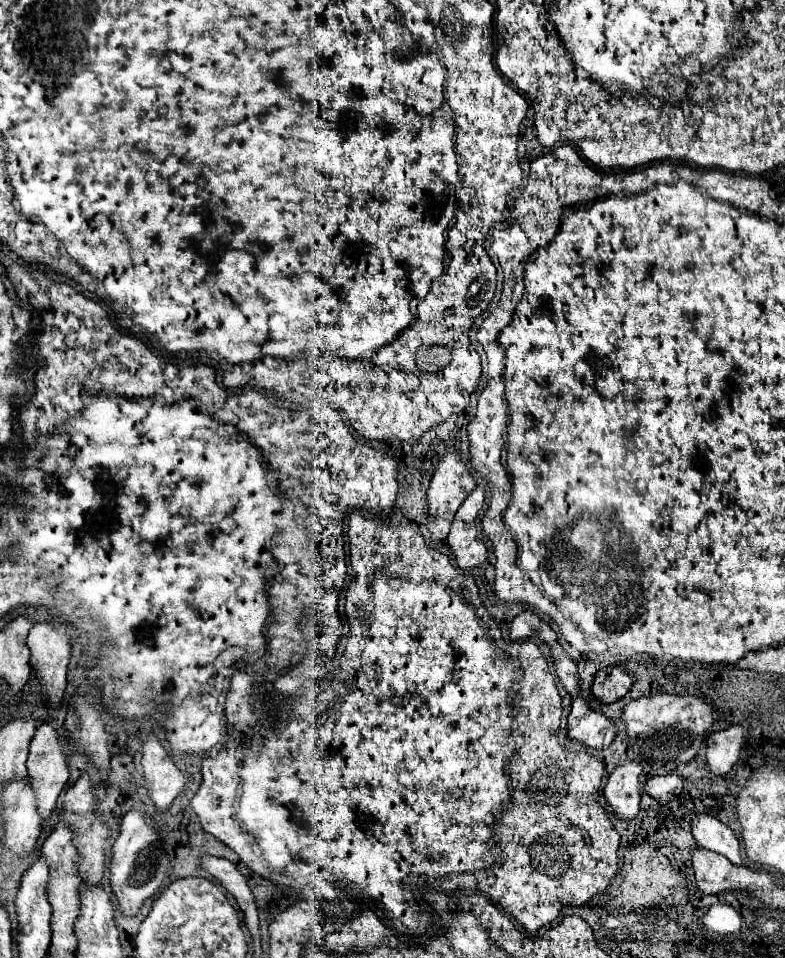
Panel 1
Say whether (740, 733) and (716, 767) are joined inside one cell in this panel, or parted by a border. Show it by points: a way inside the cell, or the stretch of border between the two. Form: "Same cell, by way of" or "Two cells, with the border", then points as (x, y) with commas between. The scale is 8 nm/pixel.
Same cell, by way of (725, 758)

